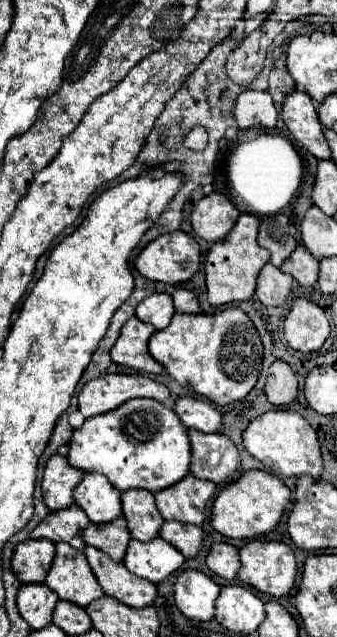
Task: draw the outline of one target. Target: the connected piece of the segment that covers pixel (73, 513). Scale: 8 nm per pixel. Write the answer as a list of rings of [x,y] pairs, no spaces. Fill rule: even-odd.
[[[71,505],[67,509],[49,513],[33,531],[31,539],[49,539],[53,543],[65,541],[71,547],[83,551],[87,543],[81,537],[81,531],[89,525],[89,517],[81,511],[81,507]]]

